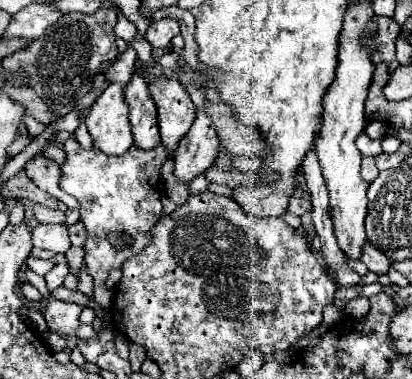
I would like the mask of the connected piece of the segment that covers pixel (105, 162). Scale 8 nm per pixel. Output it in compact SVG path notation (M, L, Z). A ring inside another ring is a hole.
M69 138L65 150L67 160L61 166L61 190L75 196L81 204L81 222L87 228L87 242L83 246L85 264L95 280L97 304L109 310L113 292L103 286L109 268L121 268L125 260L137 256L151 242L151 230L163 216L161 192L153 188L143 170L161 170L163 160L167 158L165 148L139 150L131 146L123 156L109 156L97 148L83 150L77 140Z

